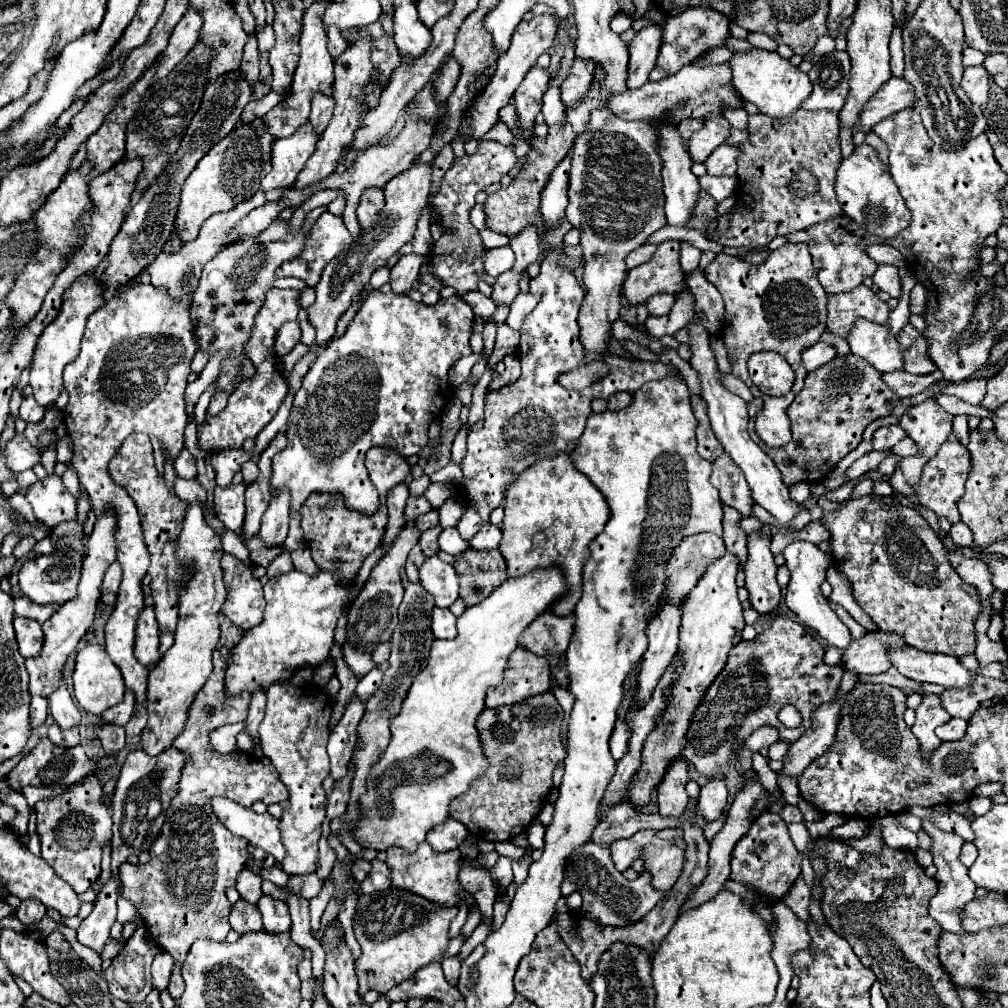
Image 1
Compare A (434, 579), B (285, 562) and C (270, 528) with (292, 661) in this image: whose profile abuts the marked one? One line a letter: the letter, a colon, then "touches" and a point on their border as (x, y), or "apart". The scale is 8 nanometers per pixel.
A: apart
B: touches (282, 573)
C: apart

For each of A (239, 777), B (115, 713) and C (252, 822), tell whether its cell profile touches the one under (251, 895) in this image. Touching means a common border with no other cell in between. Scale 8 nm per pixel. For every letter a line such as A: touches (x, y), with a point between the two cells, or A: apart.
A: touches (237, 876)
B: apart
C: apart

